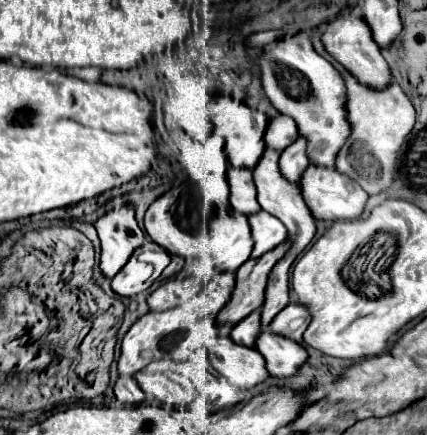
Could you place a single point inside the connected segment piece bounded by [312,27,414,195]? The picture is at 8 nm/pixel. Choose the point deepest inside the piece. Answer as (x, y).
(381, 119)

